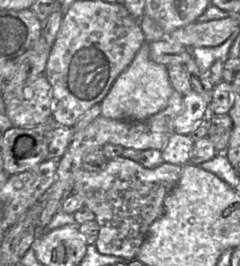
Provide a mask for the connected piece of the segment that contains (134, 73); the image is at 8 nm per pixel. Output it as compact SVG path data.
M143 42L132 62L115 79L109 92L99 103L101 115L121 121L142 121L166 108L172 93L167 66L153 62L149 56L150 42Z

